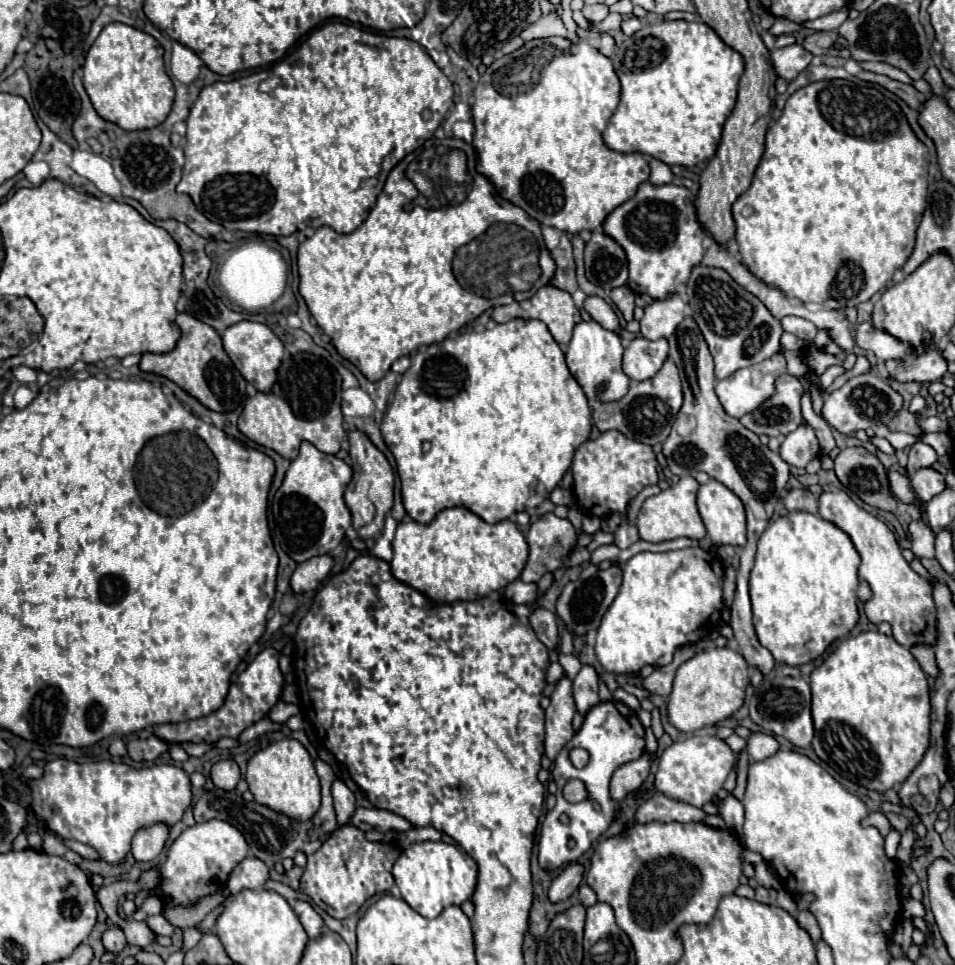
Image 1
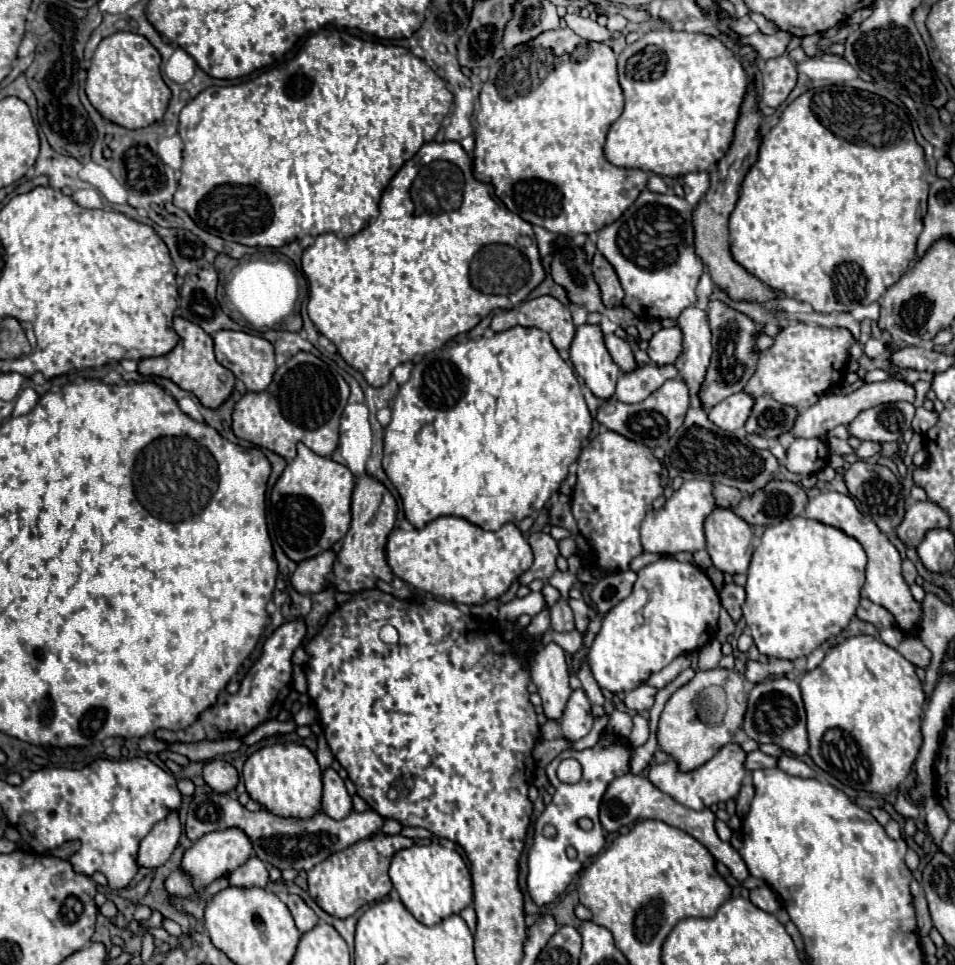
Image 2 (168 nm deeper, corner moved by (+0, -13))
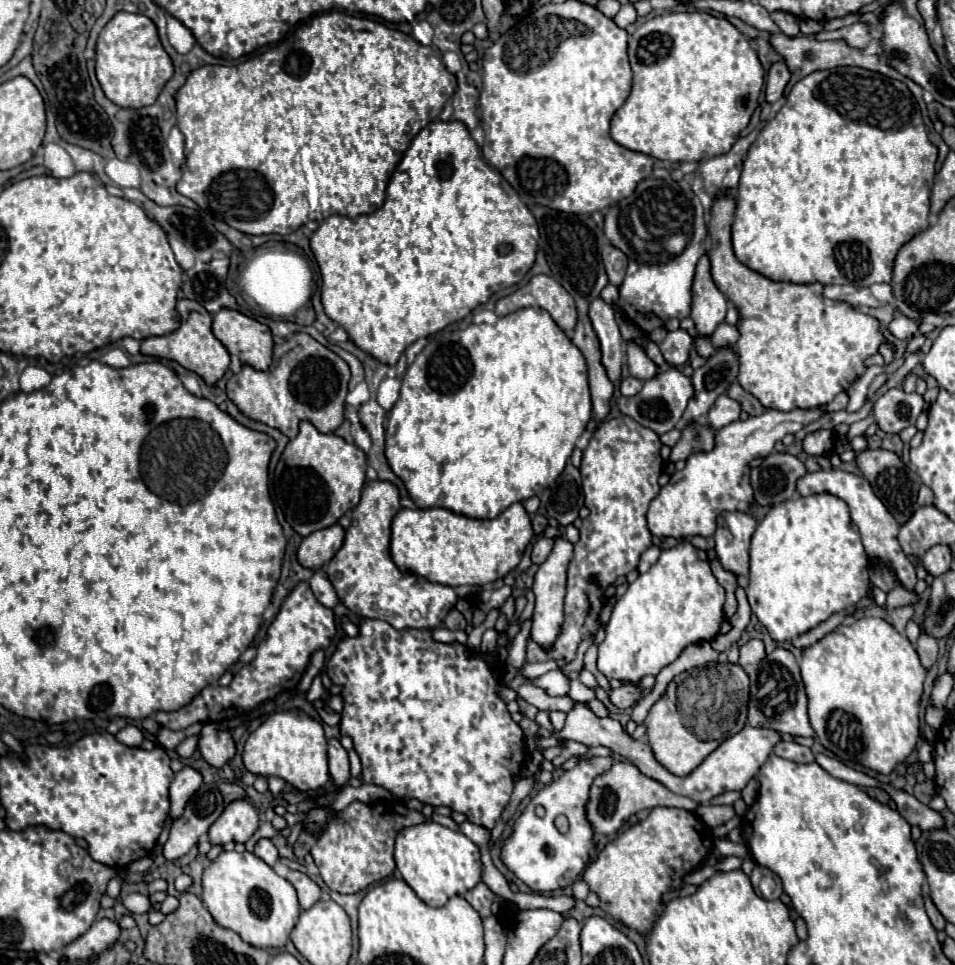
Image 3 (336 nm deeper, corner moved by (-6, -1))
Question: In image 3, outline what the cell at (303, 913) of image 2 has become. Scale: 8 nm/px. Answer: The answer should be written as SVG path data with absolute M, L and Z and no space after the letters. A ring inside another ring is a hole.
M291 869L291 871L287 873L287 879L289 879L291 885L295 887L301 907L311 907L311 903L317 903L317 901L321 899L321 889L319 889L319 885L317 885L315 881L311 881L305 873Z

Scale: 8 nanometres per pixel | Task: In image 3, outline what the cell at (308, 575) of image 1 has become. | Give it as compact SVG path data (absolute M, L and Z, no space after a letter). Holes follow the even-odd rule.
M335 523L331 527L315 531L313 535L303 537L297 551L299 563L309 569L323 567L331 559L331 555L335 555L335 551L339 551L339 547L343 545L343 535L345 529L339 523Z

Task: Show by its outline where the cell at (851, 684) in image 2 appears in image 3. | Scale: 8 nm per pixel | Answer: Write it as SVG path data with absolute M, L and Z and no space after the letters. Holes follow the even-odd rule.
M863 617L863 619L855 621L853 625L839 625L829 635L819 639L815 645L807 647L803 651L799 665L801 665L801 677L805 683L807 699L809 699L809 721L811 721L811 725L813 725L813 729L815 729L815 733L825 749L833 751L843 763L859 763L859 765L873 769L873 771L879 771L883 775L891 773L897 767L897 763L903 763L911 755L911 751L915 749L915 745L919 741L919 703L921 703L921 695L923 695L925 669L923 669L919 655L917 655L915 647L911 645L911 641L905 635L897 633L897 629L891 623L887 623L885 619L879 619L879 617Z

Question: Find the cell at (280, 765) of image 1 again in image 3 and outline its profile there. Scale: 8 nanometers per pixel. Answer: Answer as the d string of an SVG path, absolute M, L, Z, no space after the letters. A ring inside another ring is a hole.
M297 709L273 713L249 735L243 749L243 763L253 775L281 777L303 793L317 791L329 779L327 739L323 727L307 713Z

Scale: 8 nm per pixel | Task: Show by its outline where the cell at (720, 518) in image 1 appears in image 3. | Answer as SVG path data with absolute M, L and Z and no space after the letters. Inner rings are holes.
M725 511L717 519L715 551L725 571L733 575L749 575L749 541L757 521L741 511Z

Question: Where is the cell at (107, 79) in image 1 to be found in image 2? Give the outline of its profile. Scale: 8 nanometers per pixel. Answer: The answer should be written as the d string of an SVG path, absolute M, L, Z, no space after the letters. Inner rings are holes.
M125 31L113 33L99 43L91 59L85 93L103 119L125 129L149 127L165 115L171 101L171 91L161 77L159 65L161 55L145 37Z

